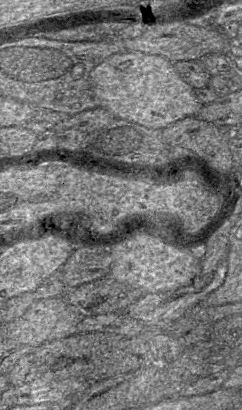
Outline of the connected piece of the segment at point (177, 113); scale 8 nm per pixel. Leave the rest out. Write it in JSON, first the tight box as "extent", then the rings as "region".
{"extent":[90,50,203,129],"region":[[[121,50],[109,56],[90,72],[90,84],[98,99],[98,107],[111,111],[115,118],[151,129],[164,129],[183,118],[197,116],[203,106],[194,94],[194,89],[181,78],[174,63],[161,55],[141,51]]]}

